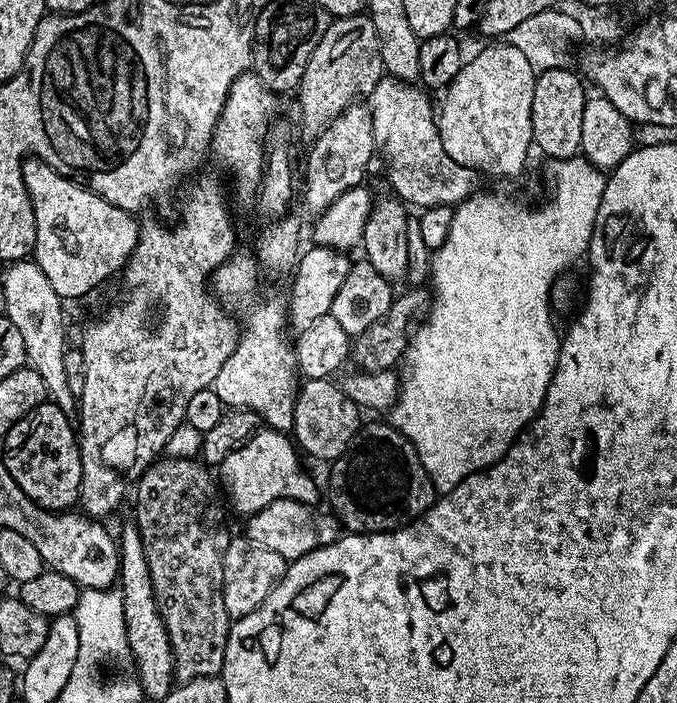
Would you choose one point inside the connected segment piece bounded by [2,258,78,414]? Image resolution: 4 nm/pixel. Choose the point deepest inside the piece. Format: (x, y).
(31, 304)

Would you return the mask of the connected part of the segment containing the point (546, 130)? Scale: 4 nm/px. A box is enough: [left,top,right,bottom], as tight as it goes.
[532,67,585,162]

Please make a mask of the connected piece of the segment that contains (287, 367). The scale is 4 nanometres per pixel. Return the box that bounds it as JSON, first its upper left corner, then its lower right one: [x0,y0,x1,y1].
[211,246,302,433]

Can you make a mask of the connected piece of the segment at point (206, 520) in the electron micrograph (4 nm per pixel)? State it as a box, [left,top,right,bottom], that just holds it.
[134,458,230,682]

